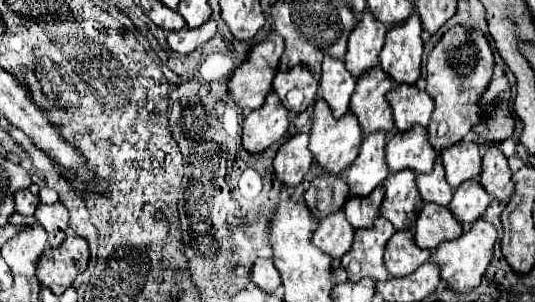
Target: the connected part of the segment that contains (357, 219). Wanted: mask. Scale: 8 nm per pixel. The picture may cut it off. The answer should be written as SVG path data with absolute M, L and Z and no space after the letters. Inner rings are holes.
M378 186L372 194L368 194L366 198L350 198L344 206L344 214L346 220L354 226L354 228L372 228L374 220L380 216L380 204L384 200L384 188Z

